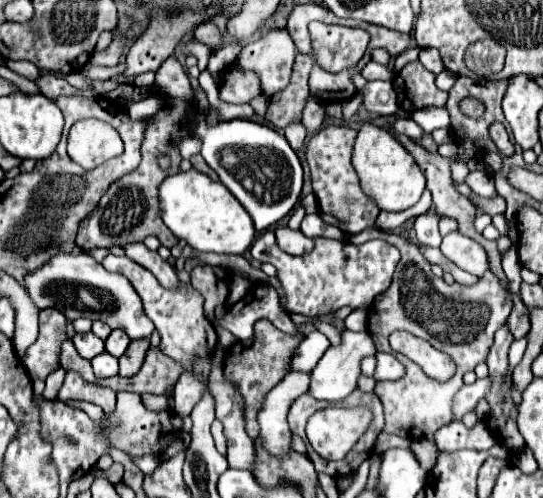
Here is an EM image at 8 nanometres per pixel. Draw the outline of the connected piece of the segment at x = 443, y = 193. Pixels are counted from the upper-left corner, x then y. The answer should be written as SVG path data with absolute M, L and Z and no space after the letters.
M388 115L386 117L386 127L388 127L388 131L404 145L404 149L416 159L416 163L418 163L418 167L422 169L422 173L426 175L426 189L432 193L432 201L434 201L434 207L436 207L436 211L438 213L442 213L442 215L446 215L446 217L452 217L452 219L456 219L458 221L458 229L460 229L460 233L462 235L466 235L466 237L472 237L474 241L478 241L484 249L488 249L488 253L490 253L490 269L492 269L492 273L494 275L498 275L498 279L502 281L502 283L506 283L506 277L504 277L504 271L502 271L502 265L500 265L500 261L502 261L502 255L500 255L500 251L498 251L498 245L496 245L496 241L488 241L488 239L484 239L482 235L478 235L476 231L474 231L474 227L472 227L472 219L476 217L476 213L474 213L474 205L472 205L472 201L468 199L468 197L464 197L464 195L460 195L458 191L456 191L456 187L454 187L454 181L452 181L452 171L450 171L450 167L452 167L452 163L456 163L456 161L460 161L460 157L456 157L456 159L446 159L446 157L442 157L440 153L430 153L428 149L424 149L420 143L414 143L412 139L408 139L406 135L400 135L400 133L396 133L394 129L392 129L392 125L394 125L394 121L398 119L398 115Z

